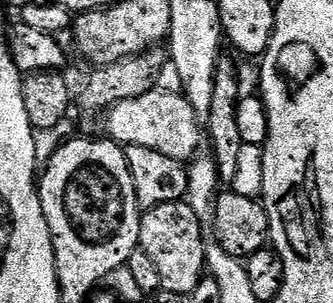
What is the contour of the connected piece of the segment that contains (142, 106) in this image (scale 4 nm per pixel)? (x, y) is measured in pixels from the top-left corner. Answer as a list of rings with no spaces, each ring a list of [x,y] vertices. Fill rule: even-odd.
[[[156,87],[146,95],[113,105],[107,110],[107,117],[107,136],[121,146],[150,147],[150,151],[162,151],[162,155],[170,155],[170,159],[188,163],[200,145],[201,122],[187,97],[180,93],[169,93]]]

